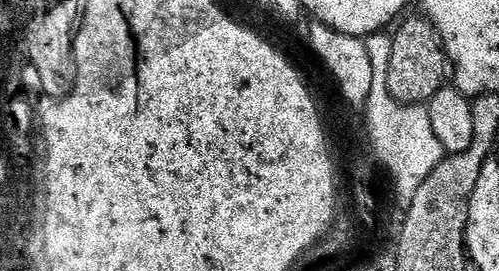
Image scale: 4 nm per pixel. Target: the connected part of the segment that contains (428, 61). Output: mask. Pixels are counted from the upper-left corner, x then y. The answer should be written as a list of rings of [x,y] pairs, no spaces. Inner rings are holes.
[[[423,16],[406,20],[397,26],[400,27],[392,35],[393,50],[387,73],[387,86],[391,96],[400,103],[425,104],[446,83],[446,52],[439,32],[432,26],[430,20]]]

